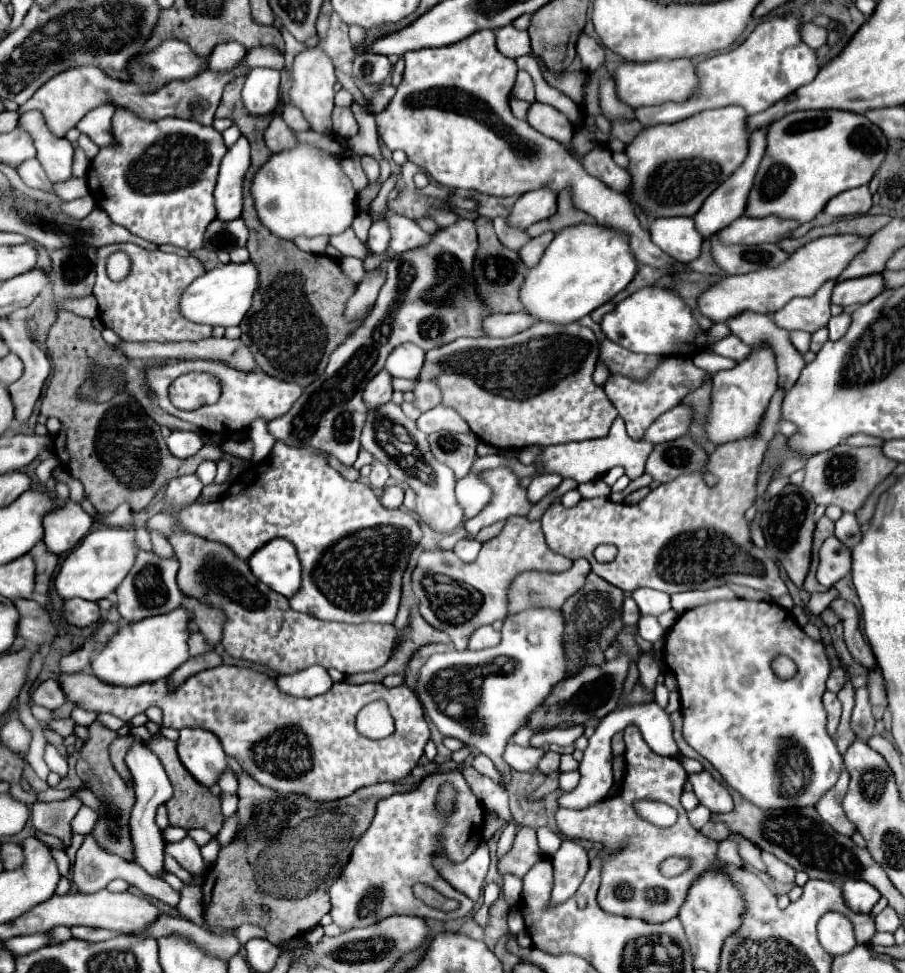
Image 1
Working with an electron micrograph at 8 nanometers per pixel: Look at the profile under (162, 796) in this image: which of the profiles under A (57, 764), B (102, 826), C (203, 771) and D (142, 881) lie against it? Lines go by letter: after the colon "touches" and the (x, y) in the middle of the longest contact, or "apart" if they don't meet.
A: apart
B: touches (129, 824)
C: apart
D: touches (145, 869)

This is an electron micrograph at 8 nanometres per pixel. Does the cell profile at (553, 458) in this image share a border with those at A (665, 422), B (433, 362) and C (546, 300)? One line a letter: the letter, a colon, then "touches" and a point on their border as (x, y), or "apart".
A: touches (649, 442)
B: touches (582, 440)
C: apart

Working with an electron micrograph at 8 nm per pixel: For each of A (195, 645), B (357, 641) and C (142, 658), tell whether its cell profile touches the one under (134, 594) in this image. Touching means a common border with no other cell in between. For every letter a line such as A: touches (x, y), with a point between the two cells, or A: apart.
A: apart
B: touches (176, 577)
C: touches (153, 616)

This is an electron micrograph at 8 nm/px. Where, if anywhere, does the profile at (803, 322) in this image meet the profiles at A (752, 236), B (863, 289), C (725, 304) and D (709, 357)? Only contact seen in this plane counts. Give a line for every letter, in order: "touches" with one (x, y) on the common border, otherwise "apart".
A: apart
B: touches (831, 295)
C: touches (803, 296)
D: apart

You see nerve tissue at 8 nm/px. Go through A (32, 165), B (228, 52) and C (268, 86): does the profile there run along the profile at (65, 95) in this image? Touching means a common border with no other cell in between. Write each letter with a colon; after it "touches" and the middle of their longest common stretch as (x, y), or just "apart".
A: apart
B: touches (229, 69)
C: touches (260, 66)

